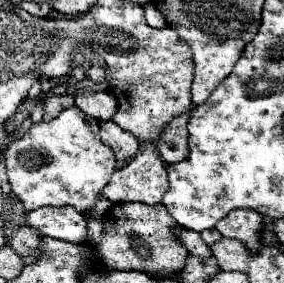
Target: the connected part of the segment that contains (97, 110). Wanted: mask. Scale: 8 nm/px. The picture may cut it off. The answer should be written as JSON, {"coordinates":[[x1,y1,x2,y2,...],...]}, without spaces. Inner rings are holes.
{"coordinates":[[96,92,96,94,76,94,76,106,84,110,84,114,96,118,96,120,110,120,116,112,116,100,108,92]]}

